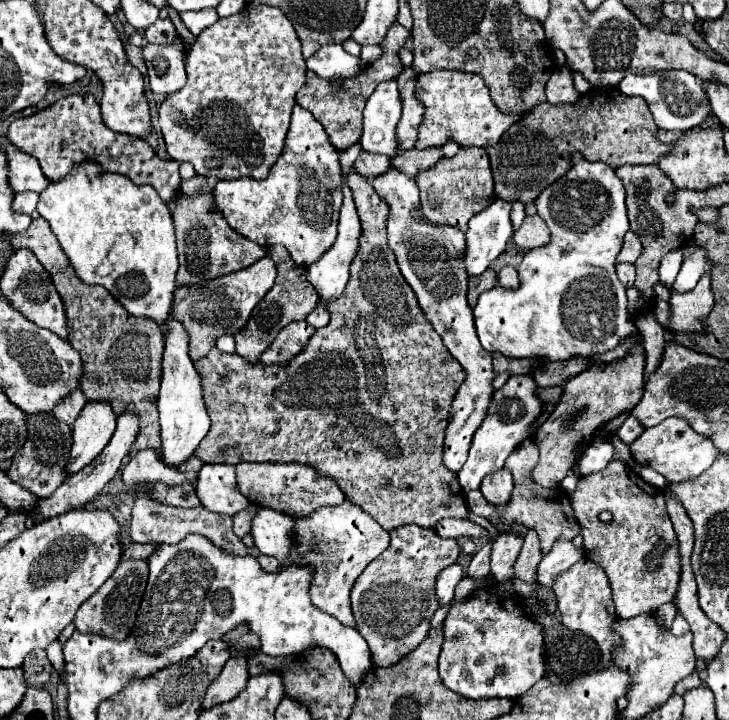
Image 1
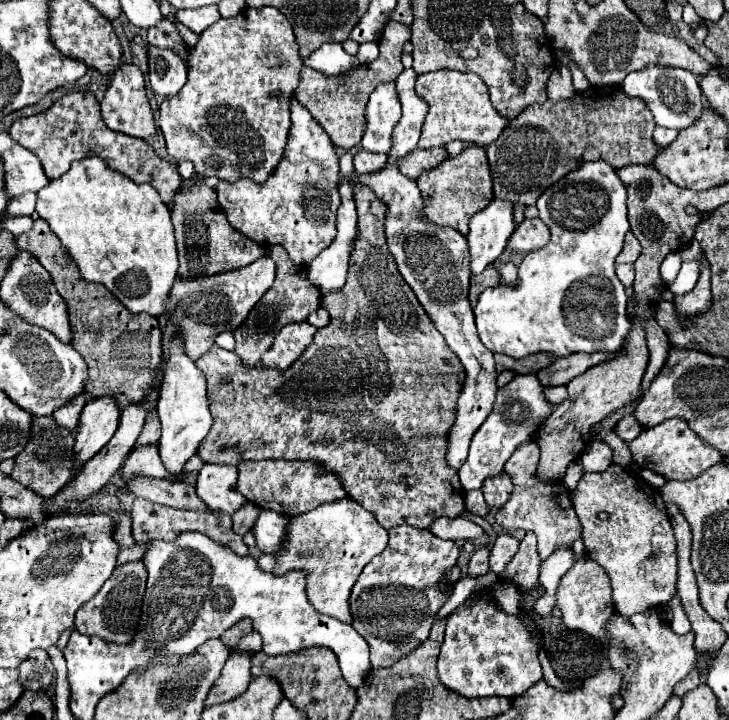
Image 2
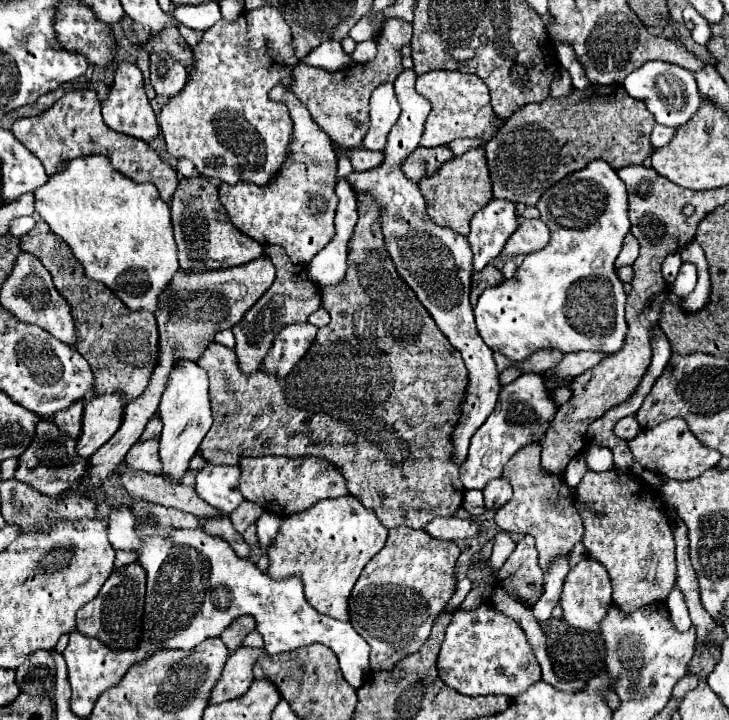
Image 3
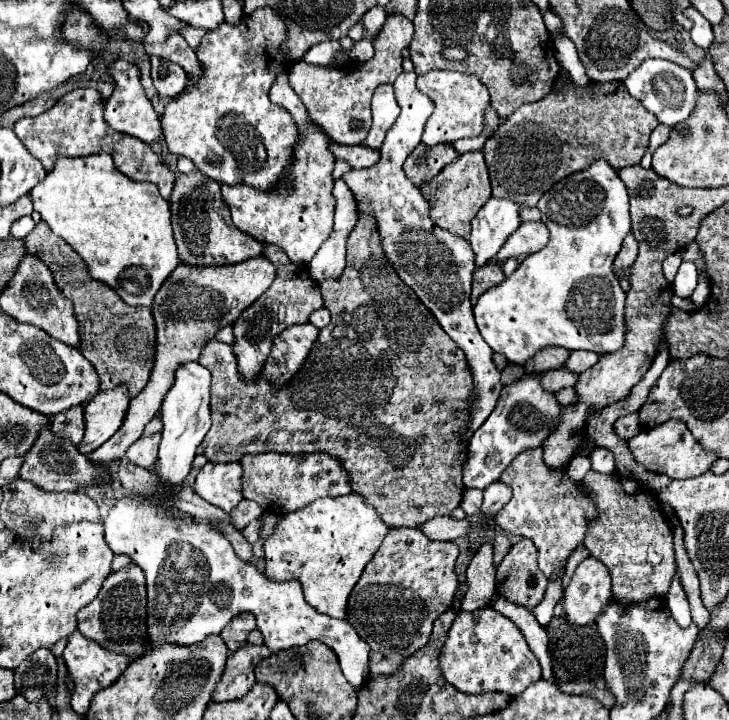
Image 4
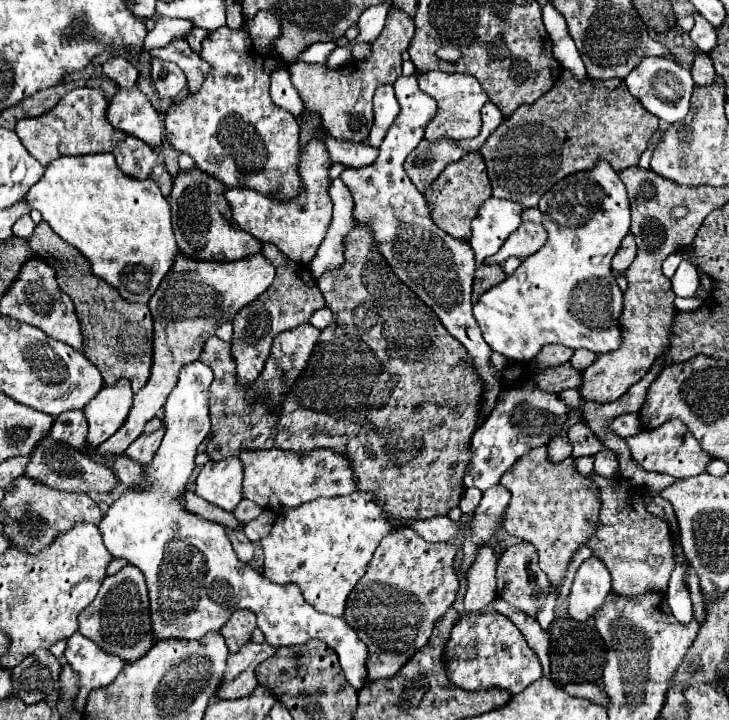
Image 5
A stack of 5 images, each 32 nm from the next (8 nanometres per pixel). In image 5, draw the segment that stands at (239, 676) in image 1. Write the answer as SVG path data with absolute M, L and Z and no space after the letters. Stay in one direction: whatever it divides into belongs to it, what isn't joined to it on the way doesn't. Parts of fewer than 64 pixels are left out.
M248 642L236 654L230 654L224 682L220 684L216 694L220 698L228 698L228 700L250 696L252 688L256 688L256 684L258 684L254 668L260 662L272 658L276 650L278 648L272 648L268 642L262 642L262 644Z

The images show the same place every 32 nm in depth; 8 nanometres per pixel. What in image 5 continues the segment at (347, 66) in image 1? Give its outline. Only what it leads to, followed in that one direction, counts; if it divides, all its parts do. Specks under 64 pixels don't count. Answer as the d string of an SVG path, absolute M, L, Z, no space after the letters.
M320 42L320 44L312 44L312 48L306 48L304 52L300 52L298 60L302 62L312 62L312 64L324 64L328 54L336 48L336 42Z

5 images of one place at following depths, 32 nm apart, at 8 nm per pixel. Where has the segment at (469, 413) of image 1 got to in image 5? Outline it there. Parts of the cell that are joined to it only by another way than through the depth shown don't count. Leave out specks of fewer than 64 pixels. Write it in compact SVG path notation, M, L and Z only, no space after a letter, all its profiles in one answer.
M400 76L394 82L394 90L402 110L380 146L378 160L364 168L346 168L340 174L340 178L354 196L354 222L372 232L380 248L380 254L390 264L392 272L406 286L410 286L426 306L430 306L436 312L444 328L456 340L460 340L472 356L474 366L480 378L484 380L484 404L480 408L480 414L488 414L496 404L496 398L502 390L502 382L498 378L498 372L490 366L492 350L484 342L476 318L472 316L470 292L476 272L474 252L468 242L452 238L432 222L424 196L410 182L406 170L402 168L406 156L422 140L424 128L430 124L432 116L436 116L436 102L428 94L420 92L416 76Z

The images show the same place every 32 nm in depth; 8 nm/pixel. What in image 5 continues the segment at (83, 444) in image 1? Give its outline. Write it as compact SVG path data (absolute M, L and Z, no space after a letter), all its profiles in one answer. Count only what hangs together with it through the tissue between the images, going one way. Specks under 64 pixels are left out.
M118 380L112 386L104 386L92 402L84 408L88 420L88 444L100 446L108 440L128 418L128 410L132 408L134 392L128 380Z

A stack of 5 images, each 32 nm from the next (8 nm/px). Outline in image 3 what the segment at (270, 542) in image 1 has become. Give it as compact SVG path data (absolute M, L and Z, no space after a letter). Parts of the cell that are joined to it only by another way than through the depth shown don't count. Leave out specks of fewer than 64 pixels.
M264 512L260 518L258 518L258 542L260 546L266 550L266 546L270 544L270 540L274 540L278 528L280 528L280 522L282 518L278 518L274 512L268 514Z

